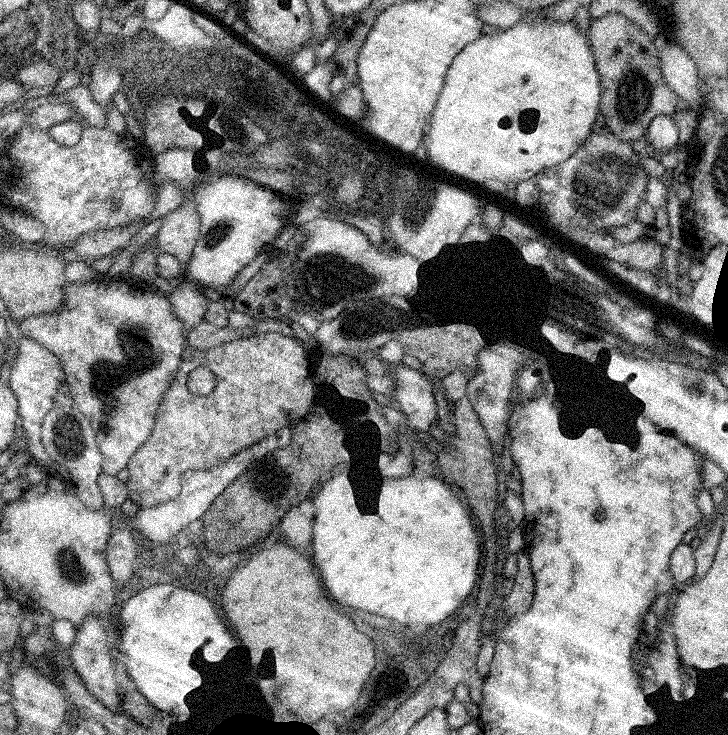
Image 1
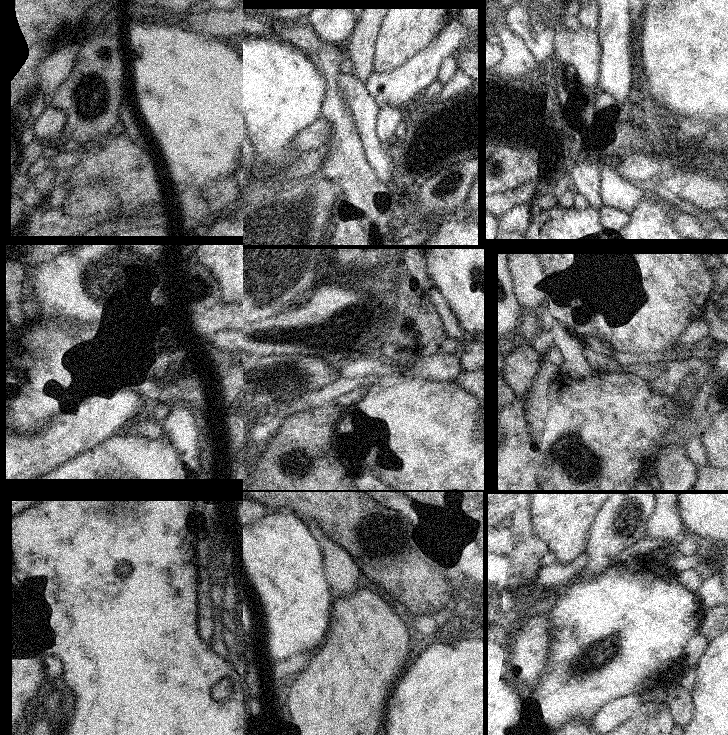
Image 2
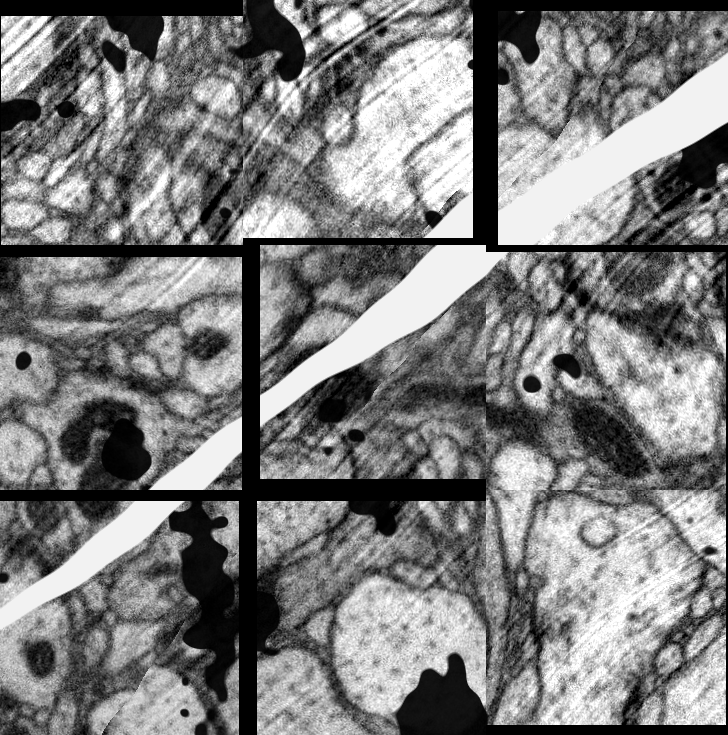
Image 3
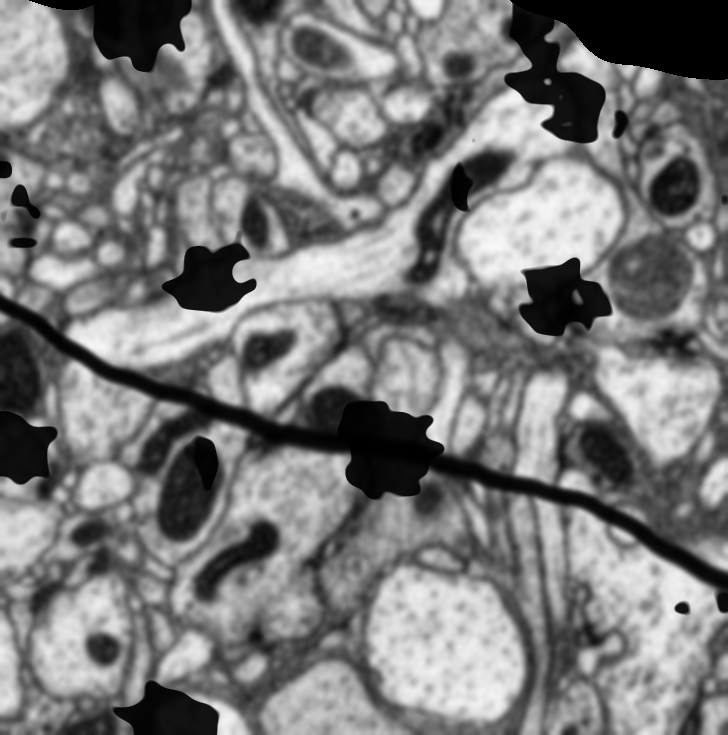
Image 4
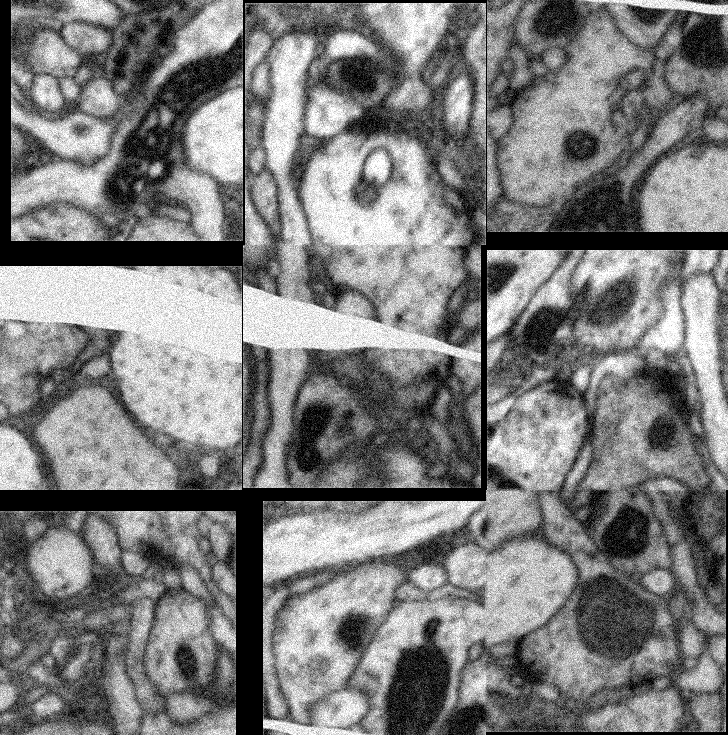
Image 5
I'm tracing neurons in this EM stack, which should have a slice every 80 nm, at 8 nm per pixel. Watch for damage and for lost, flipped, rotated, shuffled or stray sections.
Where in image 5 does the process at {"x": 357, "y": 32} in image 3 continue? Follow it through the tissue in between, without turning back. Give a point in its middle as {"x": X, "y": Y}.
{"x": 87, "y": 40}

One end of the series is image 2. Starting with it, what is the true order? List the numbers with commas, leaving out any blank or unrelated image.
2, 1, 3, 4, 5

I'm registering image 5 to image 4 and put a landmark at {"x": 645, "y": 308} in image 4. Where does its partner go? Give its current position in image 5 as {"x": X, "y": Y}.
{"x": 613, "y": 649}

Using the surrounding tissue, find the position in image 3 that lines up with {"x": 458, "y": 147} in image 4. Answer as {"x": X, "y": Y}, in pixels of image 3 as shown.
{"x": 387, "y": 85}

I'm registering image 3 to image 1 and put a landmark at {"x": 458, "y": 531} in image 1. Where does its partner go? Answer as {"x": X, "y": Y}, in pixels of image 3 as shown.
{"x": 485, "y": 646}

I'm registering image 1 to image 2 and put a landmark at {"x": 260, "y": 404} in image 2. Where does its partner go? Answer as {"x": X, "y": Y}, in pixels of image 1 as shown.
{"x": 379, "y": 351}

